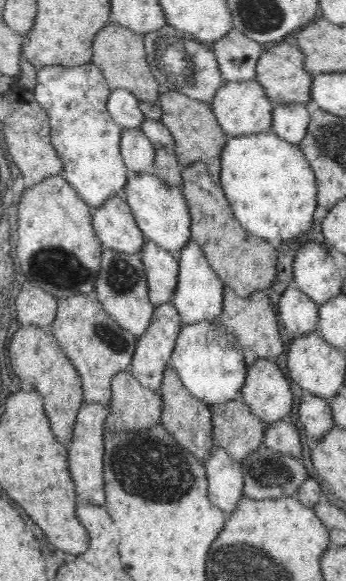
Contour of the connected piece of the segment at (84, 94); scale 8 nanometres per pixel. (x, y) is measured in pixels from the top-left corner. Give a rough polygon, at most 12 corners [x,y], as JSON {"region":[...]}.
{"region":[[90,63],[37,69],[63,178],[91,208],[128,168]]}

